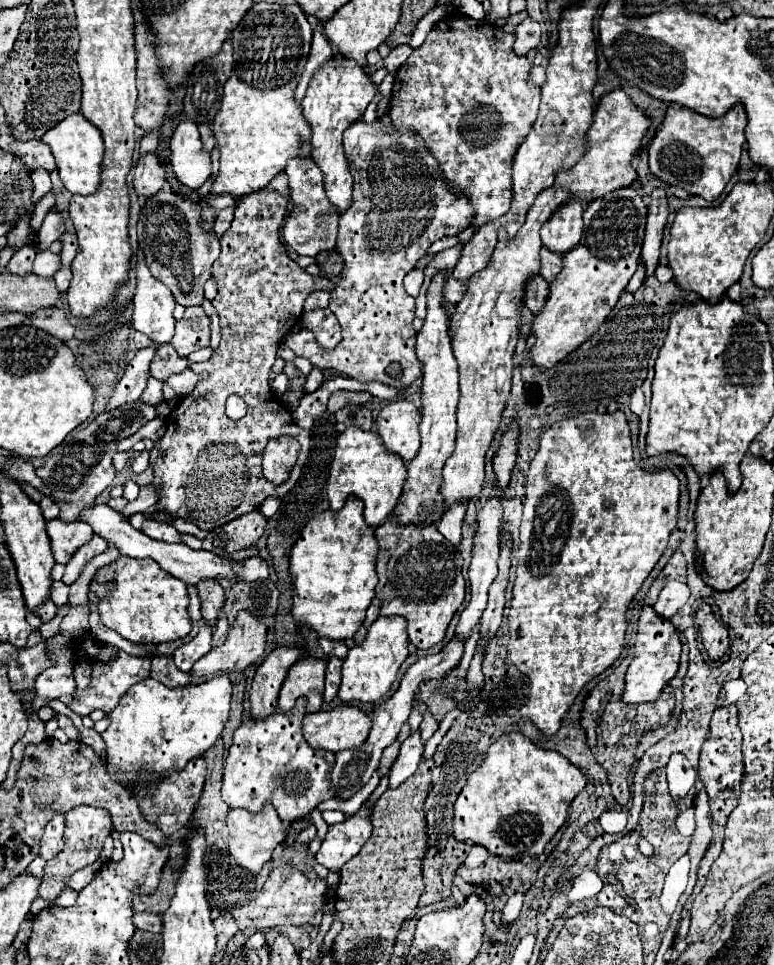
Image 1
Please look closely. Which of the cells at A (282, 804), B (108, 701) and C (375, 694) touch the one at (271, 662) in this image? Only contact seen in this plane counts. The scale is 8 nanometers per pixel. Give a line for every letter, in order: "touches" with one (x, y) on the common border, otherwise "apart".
A: touches (264, 718)
B: apart
C: apart

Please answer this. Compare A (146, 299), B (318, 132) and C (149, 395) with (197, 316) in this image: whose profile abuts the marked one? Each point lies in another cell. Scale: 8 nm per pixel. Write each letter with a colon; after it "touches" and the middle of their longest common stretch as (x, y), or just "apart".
A: touches (173, 331)
B: apart
C: apart

